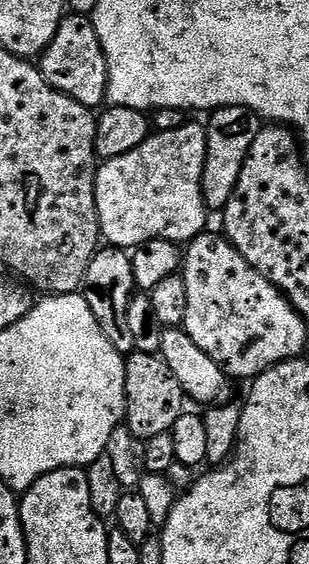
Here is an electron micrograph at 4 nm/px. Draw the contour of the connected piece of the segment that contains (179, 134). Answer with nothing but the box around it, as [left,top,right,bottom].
[96,121,210,249]

